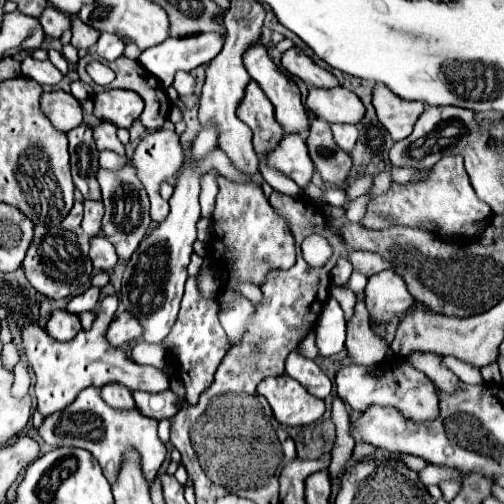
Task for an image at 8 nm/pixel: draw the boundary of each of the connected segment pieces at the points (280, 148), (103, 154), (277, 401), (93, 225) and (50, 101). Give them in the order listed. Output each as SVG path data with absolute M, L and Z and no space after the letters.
M283 135L281 143L267 157L267 165L283 171L301 189L307 187L315 173L315 165L307 153L305 139L301 135Z
M99 151L99 165L105 169L121 169L127 163L127 157L113 151Z
M289 375L267 377L257 385L257 393L267 399L279 423L297 427L317 421L325 413L323 399L313 397Z
M83 199L85 205L85 217L81 223L81 229L87 233L87 237L95 237L101 231L101 219L103 219L103 203L93 199Z
M53 91L41 95L41 111L47 115L47 119L53 123L55 129L67 133L81 125L81 105L79 101L65 91Z

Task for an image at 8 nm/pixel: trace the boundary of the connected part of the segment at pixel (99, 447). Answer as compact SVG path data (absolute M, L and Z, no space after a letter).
M97 387L83 389L77 399L63 411L55 411L43 419L43 425L37 429L43 441L51 447L81 447L87 449L101 465L107 481L111 483L121 465L121 457L125 449L137 449L141 453L141 465L147 481L153 481L157 475L163 459L165 459L165 445L159 441L158 421L141 415L137 409L113 409L109 407Z

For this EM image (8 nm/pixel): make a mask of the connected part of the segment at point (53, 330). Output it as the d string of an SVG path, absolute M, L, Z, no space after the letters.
M57 309L51 313L51 319L47 321L45 329L53 339L69 341L81 331L81 323L75 313L69 313L65 309Z

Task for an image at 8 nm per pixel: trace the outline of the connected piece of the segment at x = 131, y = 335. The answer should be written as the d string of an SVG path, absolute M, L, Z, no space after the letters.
M125 311L125 313L117 315L117 319L111 321L105 337L113 347L121 347L123 343L141 339L141 325L137 323L137 319L131 313Z

